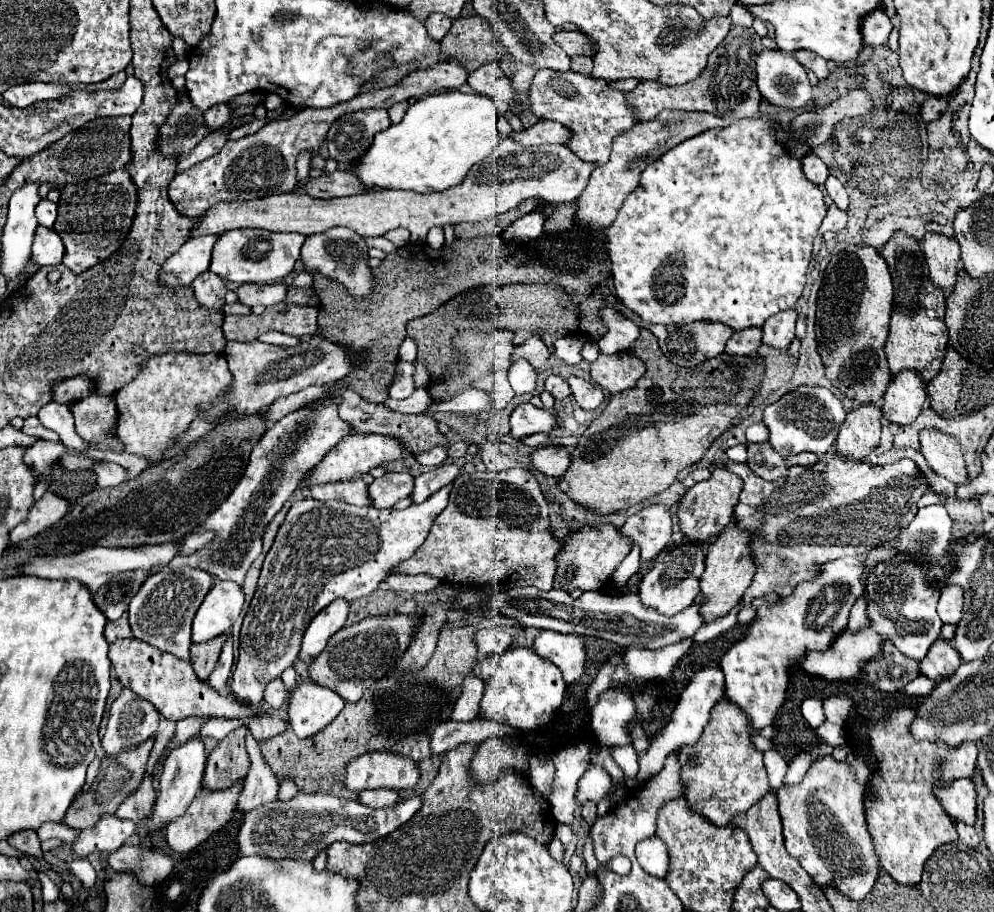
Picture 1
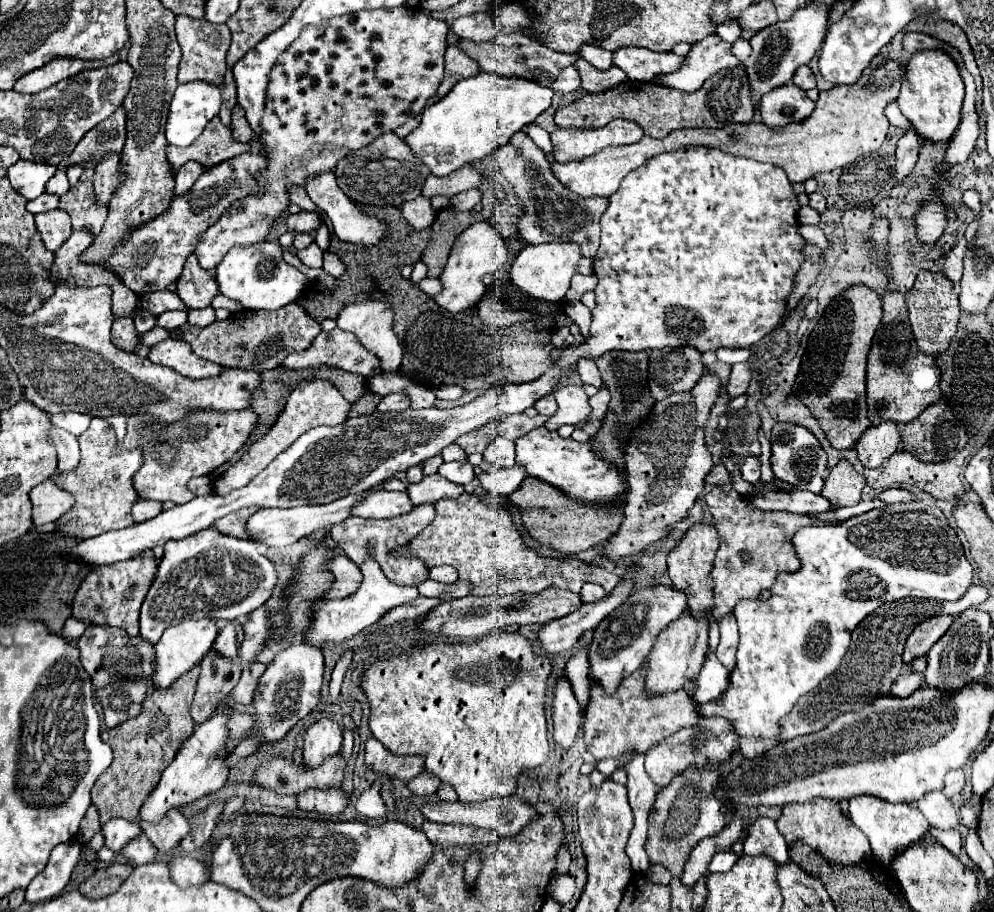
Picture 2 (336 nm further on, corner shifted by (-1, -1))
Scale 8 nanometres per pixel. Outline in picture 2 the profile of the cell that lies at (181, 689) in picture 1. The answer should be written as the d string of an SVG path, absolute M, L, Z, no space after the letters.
M87 626L85 634L77 640L77 648L81 652L81 664L91 676L93 686L107 686L111 680L119 676L127 678L143 678L149 680L153 672L153 644L147 644L143 638L131 638L125 630L113 626Z

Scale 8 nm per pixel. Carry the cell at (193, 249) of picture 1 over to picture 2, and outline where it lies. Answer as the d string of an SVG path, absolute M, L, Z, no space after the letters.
M301 210L301 212L285 218L285 228L289 232L311 232L311 230L319 230L321 224L323 224L321 212Z

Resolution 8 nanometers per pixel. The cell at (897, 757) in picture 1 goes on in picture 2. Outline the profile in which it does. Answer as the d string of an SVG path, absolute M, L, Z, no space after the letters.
M951 770L945 776L945 790L963 790L965 786L965 772L963 770Z

